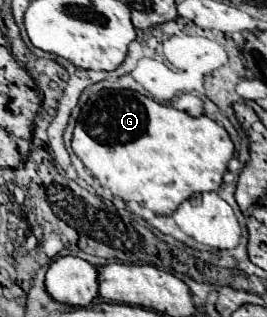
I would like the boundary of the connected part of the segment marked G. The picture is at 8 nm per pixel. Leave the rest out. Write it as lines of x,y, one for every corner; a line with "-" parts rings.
101,91
91,95
81,107
81,115
73,131
73,151
99,179
101,187
109,189
123,201
137,201
141,207
147,207
157,215
171,215
181,201
197,193
217,191
223,183
227,163
235,153
227,131
207,115
191,117
185,111
161,105
135,91

